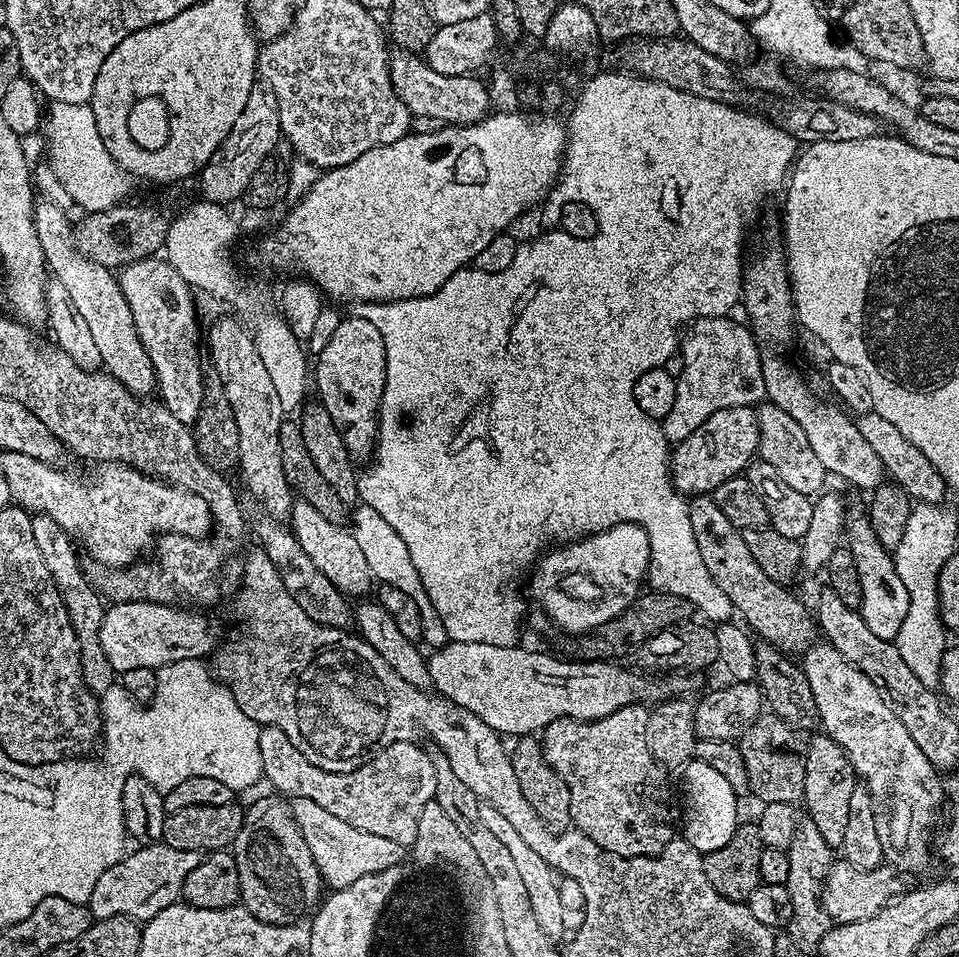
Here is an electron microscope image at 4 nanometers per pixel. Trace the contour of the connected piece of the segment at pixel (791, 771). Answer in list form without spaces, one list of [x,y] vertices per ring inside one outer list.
[[[762,714],[757,718],[750,727],[743,732],[738,741],[740,745],[740,753],[742,754],[742,762],[746,762],[746,774],[748,775],[748,791],[754,797],[757,796],[760,799],[761,805],[773,804],[774,802],[786,802],[790,805],[795,805],[797,802],[803,801],[804,799],[804,779],[806,778],[806,744],[802,739],[800,741],[801,733],[797,729],[791,728],[785,720],[778,718],[771,714]]]

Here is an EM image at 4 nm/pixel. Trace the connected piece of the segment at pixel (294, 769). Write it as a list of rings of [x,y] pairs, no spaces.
[[[261,727],[258,738],[263,779],[269,780],[277,788],[273,788],[277,793],[318,802],[318,806],[330,810],[330,814],[342,818],[342,822],[350,822],[350,826],[366,834],[390,838],[390,842],[398,842],[401,846],[412,845],[418,834],[418,814],[422,814],[422,806],[436,795],[434,762],[420,746],[411,740],[393,742],[352,772],[327,772],[307,760],[281,728]]]

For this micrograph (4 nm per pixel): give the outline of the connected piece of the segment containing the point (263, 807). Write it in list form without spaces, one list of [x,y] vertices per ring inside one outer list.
[[[271,795],[260,796],[244,808],[242,830],[238,830],[234,845],[240,898],[245,910],[262,922],[295,924],[317,907],[322,881],[314,854],[310,854],[310,846],[294,822],[289,801]]]

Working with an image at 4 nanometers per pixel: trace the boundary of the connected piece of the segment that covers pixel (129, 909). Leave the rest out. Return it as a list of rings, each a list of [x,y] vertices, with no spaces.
[[[157,842],[137,847],[137,852],[129,851],[98,882],[94,882],[94,894],[87,902],[89,913],[96,920],[105,920],[111,916],[128,916],[137,922],[146,922],[154,918],[166,906],[181,899],[186,882],[186,874],[194,870],[202,859],[201,853],[194,850],[174,850],[174,846]]]

